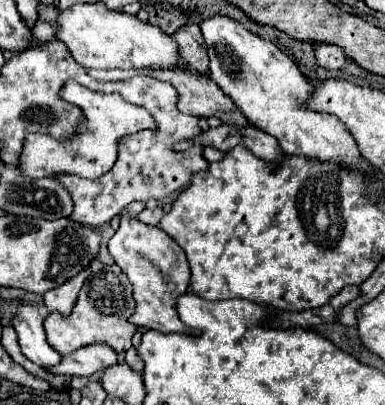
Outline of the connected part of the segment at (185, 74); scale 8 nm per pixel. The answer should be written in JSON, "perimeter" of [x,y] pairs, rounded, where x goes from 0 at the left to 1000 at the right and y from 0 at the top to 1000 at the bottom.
{"perimeter":[[[462,163],[462,173],[390,173],[390,183],[442,202],[462,222],[462,272],[473,272],[473,281],[530,291],[556,286],[597,311],[644,311],[634,281],[540,188],[499,183],[494,173],[473,173],[473,163]]]}

